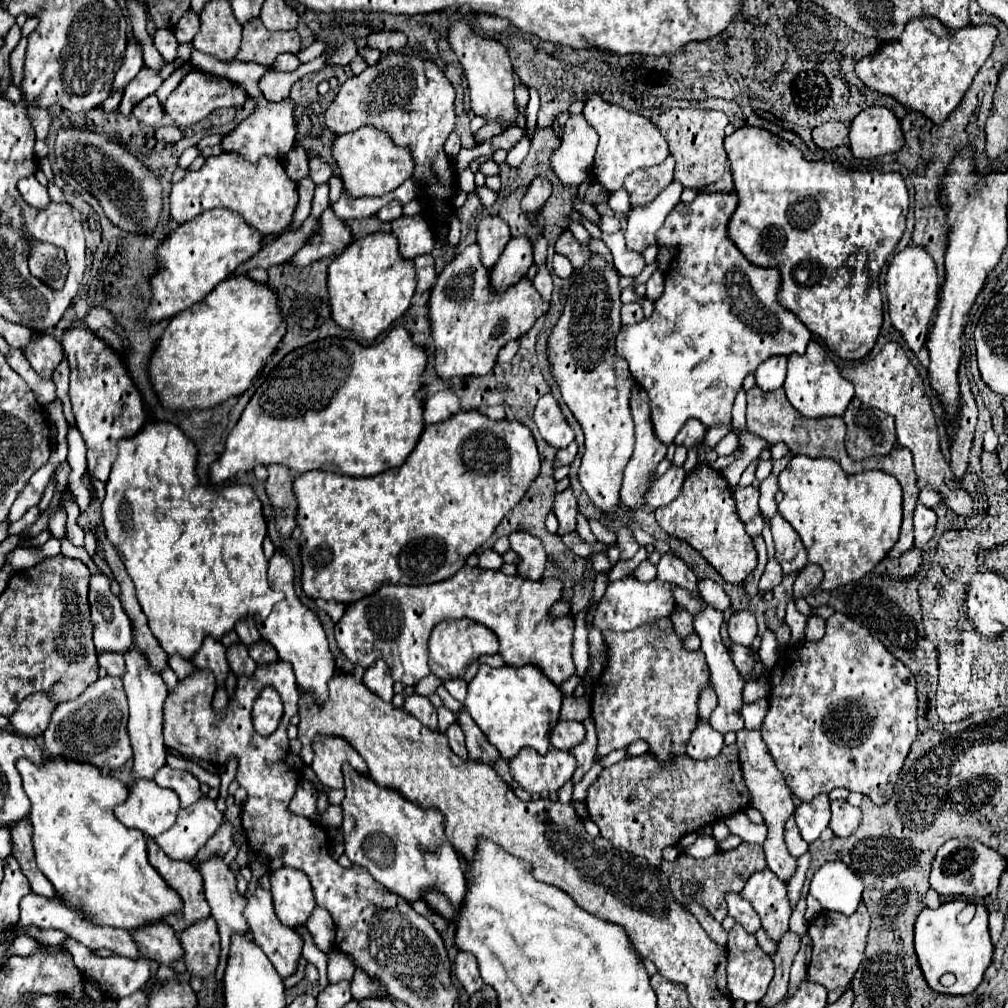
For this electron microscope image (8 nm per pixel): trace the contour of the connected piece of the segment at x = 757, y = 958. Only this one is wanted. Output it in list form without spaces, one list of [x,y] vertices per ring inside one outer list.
[[[739,923],[729,931],[729,993],[733,999],[747,1003],[761,1001],[771,977],[773,961],[759,947],[755,935],[747,933]]]

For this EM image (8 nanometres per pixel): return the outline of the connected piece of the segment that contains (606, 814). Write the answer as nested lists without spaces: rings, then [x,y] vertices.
[[[731,745],[717,759],[693,761],[687,757],[677,767],[657,767],[649,753],[623,759],[599,773],[585,803],[601,837],[611,841],[613,847],[645,857],[659,867],[665,847],[677,845],[683,835],[741,811],[749,805],[749,791],[745,791],[745,781],[741,779],[737,747]]]

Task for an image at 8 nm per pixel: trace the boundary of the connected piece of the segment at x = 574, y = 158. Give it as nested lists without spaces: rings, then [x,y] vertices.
[[[583,115],[569,117],[559,149],[551,155],[551,169],[565,187],[579,187],[593,165],[593,155],[597,147],[597,133]]]

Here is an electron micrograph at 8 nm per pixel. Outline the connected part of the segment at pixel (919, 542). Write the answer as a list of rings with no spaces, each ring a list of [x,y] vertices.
[[[917,503],[915,507],[915,547],[925,547],[927,541],[933,537],[937,525],[937,515],[933,509]]]

